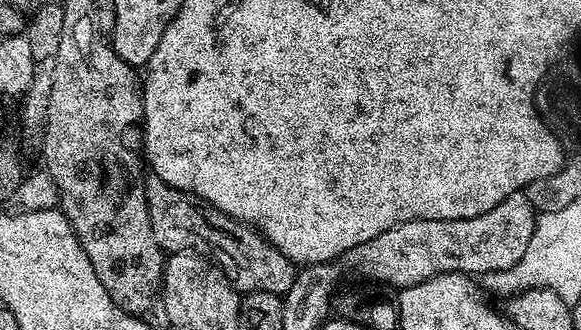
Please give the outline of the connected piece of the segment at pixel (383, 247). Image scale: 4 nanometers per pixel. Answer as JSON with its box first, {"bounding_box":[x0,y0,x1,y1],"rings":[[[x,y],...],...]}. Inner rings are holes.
{"bounding_box":[345,192,537,290],"rings":[[[514,192],[505,202],[497,202],[493,210],[477,214],[477,218],[460,220],[410,220],[401,222],[377,238],[358,244],[346,253],[345,260],[367,282],[382,282],[395,290],[417,286],[446,272],[504,272],[517,262],[535,233],[537,211],[523,192]]]}

